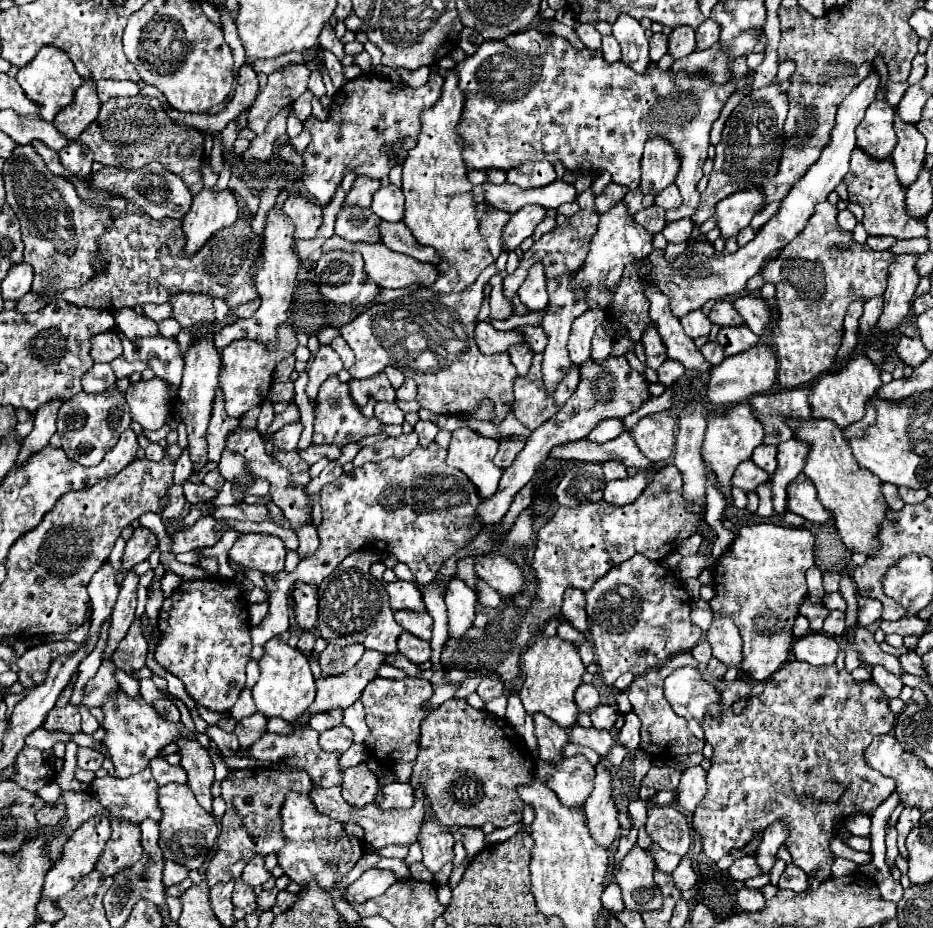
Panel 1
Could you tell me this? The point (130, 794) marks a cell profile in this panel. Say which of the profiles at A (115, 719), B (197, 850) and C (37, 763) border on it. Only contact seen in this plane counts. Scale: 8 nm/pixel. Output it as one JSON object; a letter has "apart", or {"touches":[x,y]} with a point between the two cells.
{"A":{"touches":[131,774]},"B":{"touches":[158,804]},"C":"apart"}

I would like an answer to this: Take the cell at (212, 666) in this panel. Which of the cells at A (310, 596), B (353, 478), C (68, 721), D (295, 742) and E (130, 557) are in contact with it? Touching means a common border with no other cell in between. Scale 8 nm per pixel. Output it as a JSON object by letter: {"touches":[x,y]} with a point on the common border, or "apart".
{"A":"apart","B":{"touches":[251,642]},"C":"apart","D":"apart","E":"apart"}

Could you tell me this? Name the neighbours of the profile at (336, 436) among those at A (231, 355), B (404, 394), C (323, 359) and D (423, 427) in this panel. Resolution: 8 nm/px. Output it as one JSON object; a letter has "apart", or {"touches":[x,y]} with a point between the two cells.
{"A":"apart","B":"apart","C":{"touches":[322,383]},"D":"apart"}

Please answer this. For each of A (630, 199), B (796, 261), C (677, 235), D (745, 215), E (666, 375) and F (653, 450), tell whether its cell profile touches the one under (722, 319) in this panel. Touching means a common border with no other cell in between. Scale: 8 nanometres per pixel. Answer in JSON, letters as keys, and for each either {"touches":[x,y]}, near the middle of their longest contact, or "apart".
{"A":"apart","B":"apart","C":"apart","D":"apart","E":"apart","F":"apart"}

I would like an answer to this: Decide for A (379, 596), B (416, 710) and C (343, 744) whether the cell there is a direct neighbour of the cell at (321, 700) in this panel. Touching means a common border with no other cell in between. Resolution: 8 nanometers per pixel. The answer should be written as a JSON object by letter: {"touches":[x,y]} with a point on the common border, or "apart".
{"A":{"touches":[377,650]},"B":{"touches":[367,686]},"C":"apart"}

